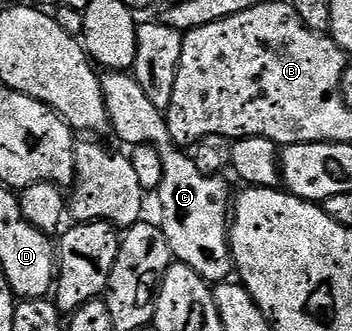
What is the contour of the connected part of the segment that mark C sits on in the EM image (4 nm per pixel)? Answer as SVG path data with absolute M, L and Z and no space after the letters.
M101 73L100 87L106 100L111 133L116 133L120 138L128 138L129 147L151 144L160 153L164 178L158 189L161 218L159 221L172 249L173 259L194 268L194 272L198 272L198 276L202 276L210 284L229 281L234 263L228 245L228 186L223 182L223 177L204 173L191 157L188 159L184 155L185 151L178 148L170 136L167 117L142 92L138 80L131 73Z

